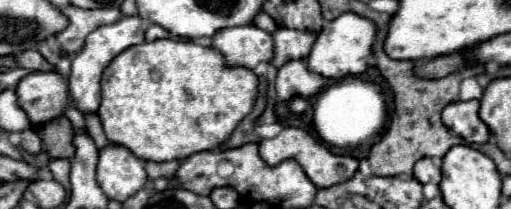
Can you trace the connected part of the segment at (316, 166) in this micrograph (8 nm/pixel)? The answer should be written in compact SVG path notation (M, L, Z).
M287 127L273 139L263 139L259 143L259 153L267 165L279 165L285 159L295 159L303 167L303 171L307 173L307 177L313 181L313 185L317 189L331 187L331 185L337 185L337 183L351 179L359 167L359 161L355 157L331 153L319 139L315 139L313 135L309 135L307 131L297 129L297 127Z

